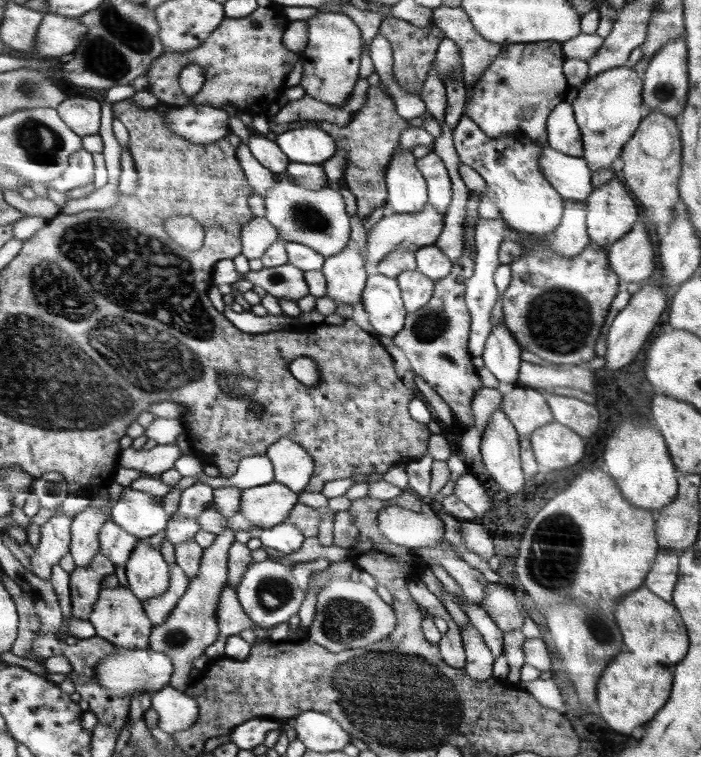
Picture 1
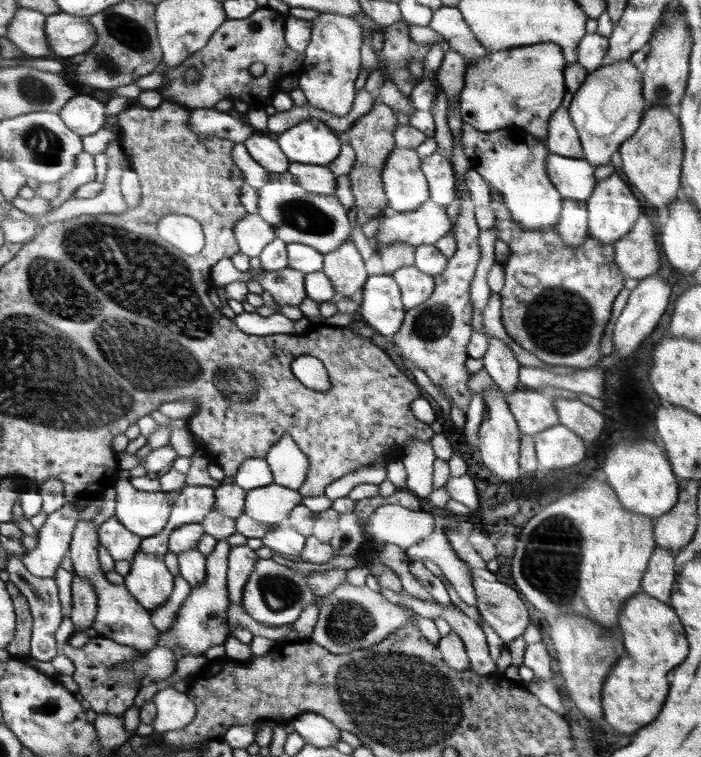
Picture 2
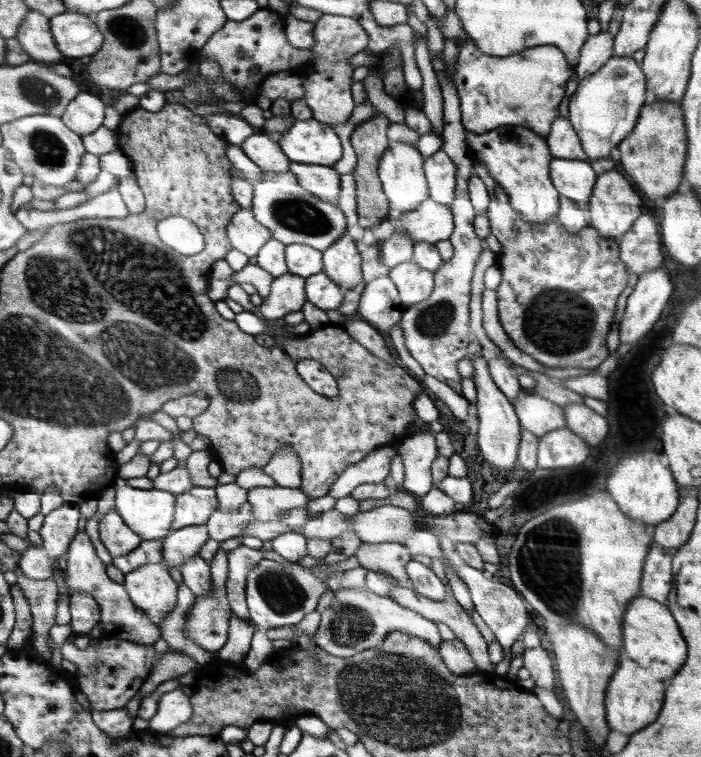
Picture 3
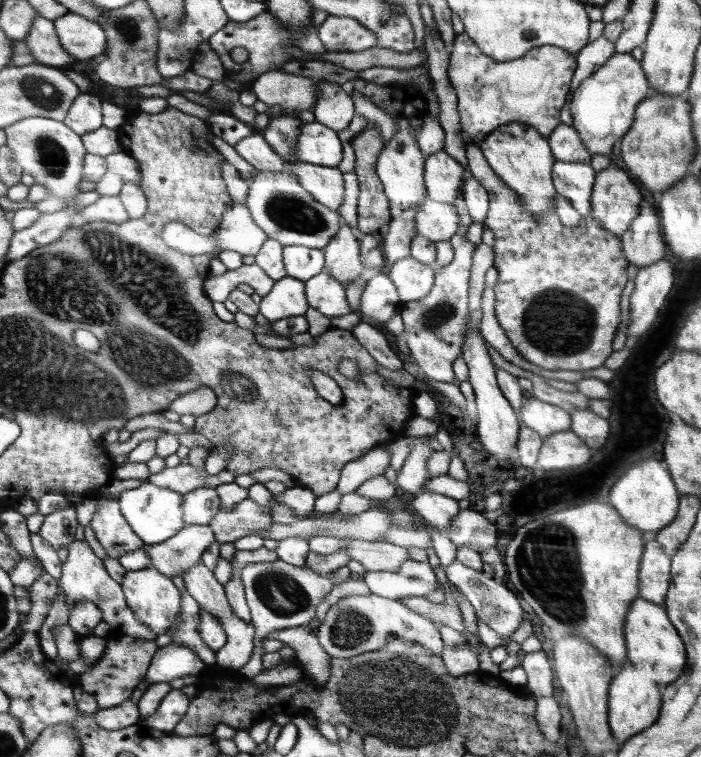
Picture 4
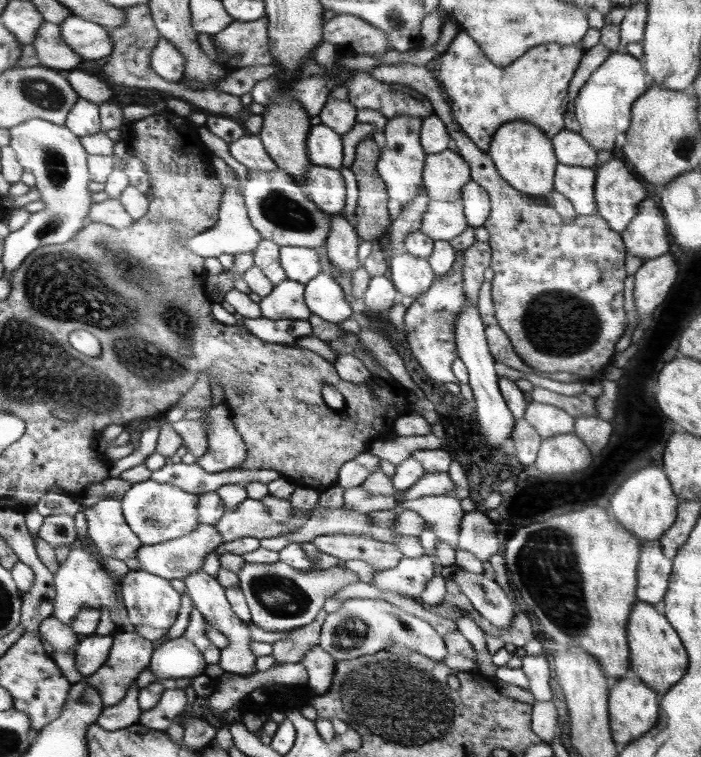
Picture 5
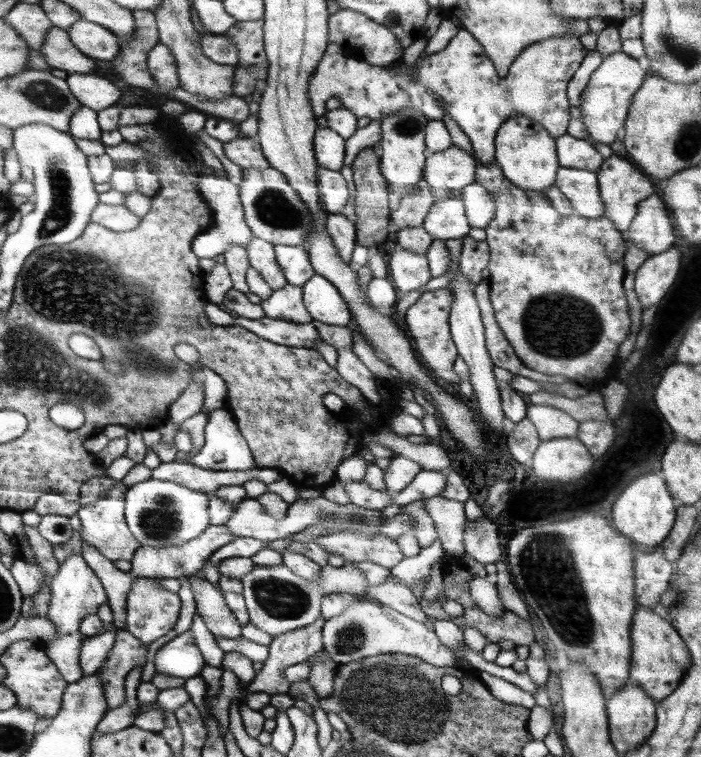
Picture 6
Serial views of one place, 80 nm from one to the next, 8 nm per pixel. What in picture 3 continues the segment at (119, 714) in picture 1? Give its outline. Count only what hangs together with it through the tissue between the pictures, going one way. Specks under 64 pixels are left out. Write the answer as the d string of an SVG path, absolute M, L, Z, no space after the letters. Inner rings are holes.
M71 634L60 646L62 658L72 662L77 673L73 675L76 687L89 699L92 711L122 710L130 699L141 690L156 664L156 649L153 645L143 645L117 638L102 637L94 640L86 649L74 645L75 635Z

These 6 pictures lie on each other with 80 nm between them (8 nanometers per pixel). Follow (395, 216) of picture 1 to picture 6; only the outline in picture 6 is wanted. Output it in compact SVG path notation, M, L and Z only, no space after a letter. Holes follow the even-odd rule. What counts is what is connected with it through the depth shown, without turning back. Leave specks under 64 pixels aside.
M461 197L436 201L430 207L423 227L436 239L466 237L471 226L465 213L464 201Z

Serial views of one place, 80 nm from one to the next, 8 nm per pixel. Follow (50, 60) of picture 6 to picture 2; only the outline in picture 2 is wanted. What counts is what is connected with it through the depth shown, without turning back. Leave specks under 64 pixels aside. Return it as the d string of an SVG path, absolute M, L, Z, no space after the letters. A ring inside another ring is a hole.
M19 7L6 37L28 58L53 60L45 32L46 22L47 16L44 13L36 9Z

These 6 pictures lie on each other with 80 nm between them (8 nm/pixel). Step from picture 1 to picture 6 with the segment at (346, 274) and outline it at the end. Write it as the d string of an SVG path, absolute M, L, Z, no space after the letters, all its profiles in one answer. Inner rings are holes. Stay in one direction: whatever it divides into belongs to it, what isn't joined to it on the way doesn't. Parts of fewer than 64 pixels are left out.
M329 213L325 225L337 248L338 256L349 264L354 247L357 245L355 224L346 219L342 213Z

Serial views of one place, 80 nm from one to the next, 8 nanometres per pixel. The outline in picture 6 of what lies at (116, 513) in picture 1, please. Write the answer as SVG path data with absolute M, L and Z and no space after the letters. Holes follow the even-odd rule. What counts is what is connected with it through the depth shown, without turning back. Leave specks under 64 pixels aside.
M150 477L126 490L125 519L130 533L141 542L141 547L176 547L200 536L210 525L208 514L210 494L190 490L186 486Z

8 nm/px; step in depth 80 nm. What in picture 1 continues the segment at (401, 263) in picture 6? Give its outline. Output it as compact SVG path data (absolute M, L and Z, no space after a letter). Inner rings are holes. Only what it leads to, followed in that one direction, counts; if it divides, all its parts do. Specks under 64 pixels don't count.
M417 268L402 271L395 279L398 281L403 305L407 312L422 308L430 300L435 289L435 280L424 276Z

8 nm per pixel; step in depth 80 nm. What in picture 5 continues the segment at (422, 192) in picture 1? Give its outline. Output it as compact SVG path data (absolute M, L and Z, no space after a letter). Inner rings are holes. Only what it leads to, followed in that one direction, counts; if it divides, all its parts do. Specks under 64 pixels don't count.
M394 116L384 128L384 147L377 162L377 171L386 186L387 209L392 218L398 216L403 203L409 203L423 191L423 168L427 154L420 144L422 117Z

